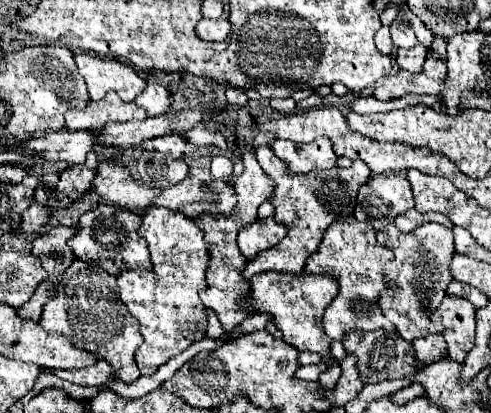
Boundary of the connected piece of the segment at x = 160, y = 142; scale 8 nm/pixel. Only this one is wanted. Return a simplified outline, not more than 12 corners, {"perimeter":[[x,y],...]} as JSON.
{"perimeter":[[182,136],[154,138],[156,152],[178,160],[184,158]]}

